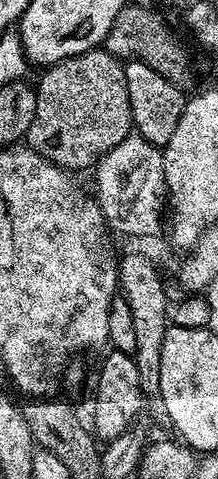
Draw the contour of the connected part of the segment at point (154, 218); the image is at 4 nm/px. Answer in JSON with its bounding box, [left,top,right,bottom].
[94,136,168,238]

